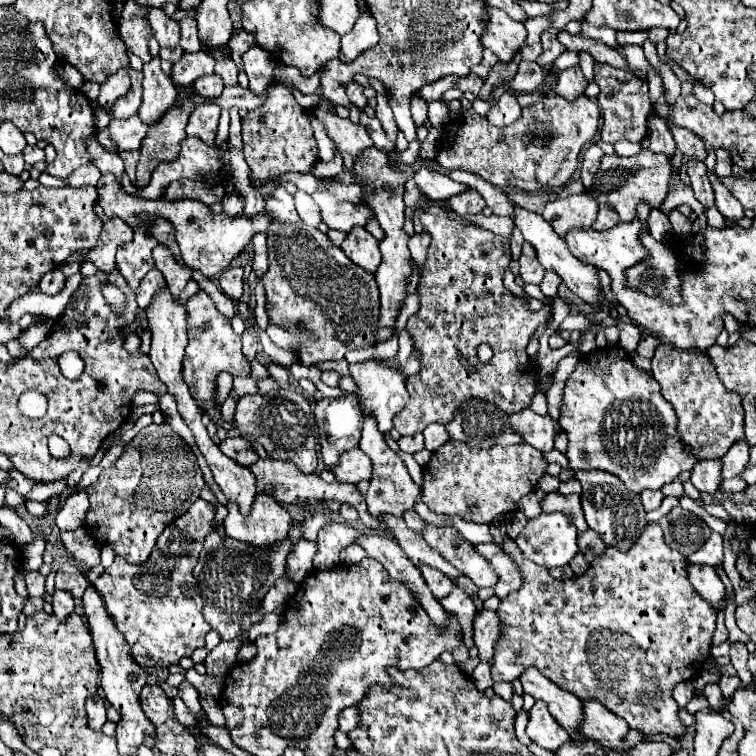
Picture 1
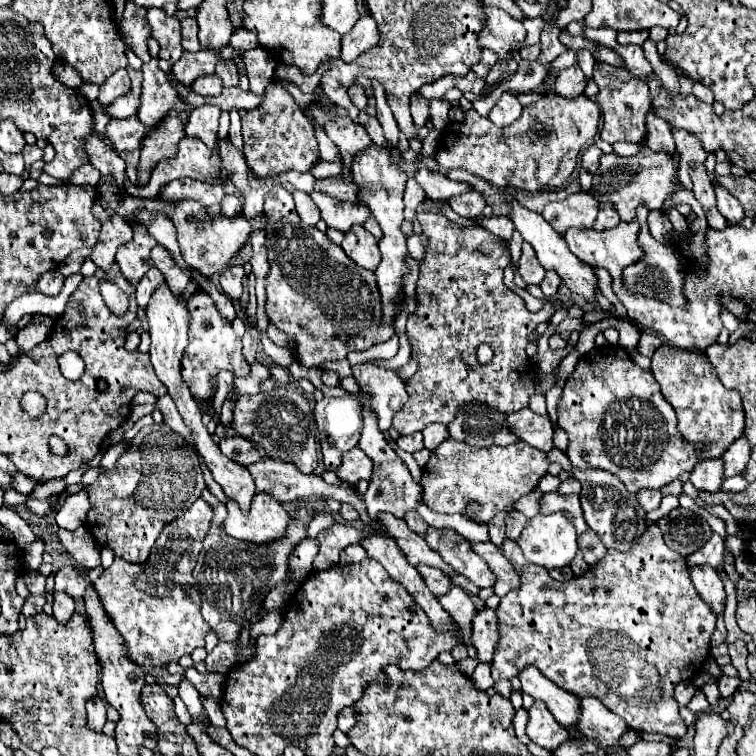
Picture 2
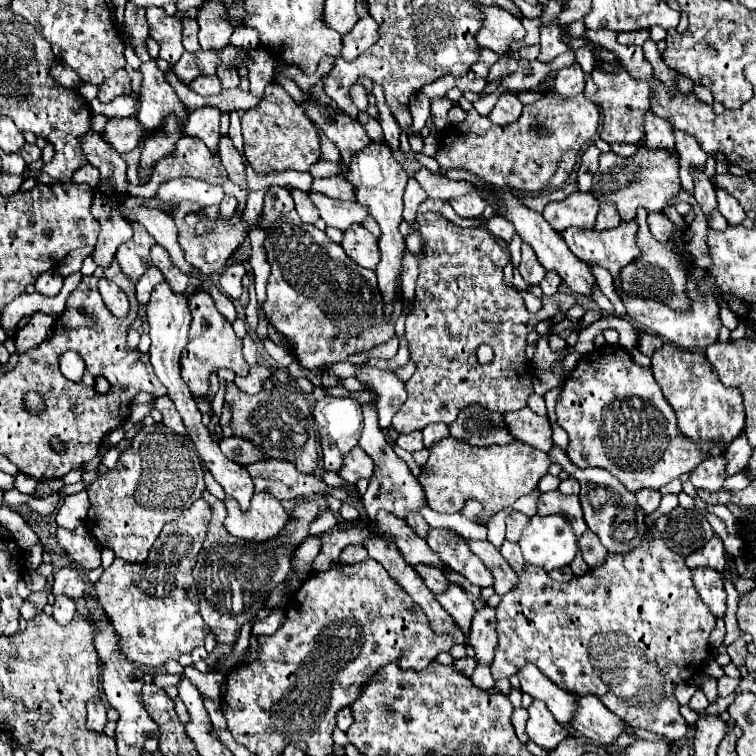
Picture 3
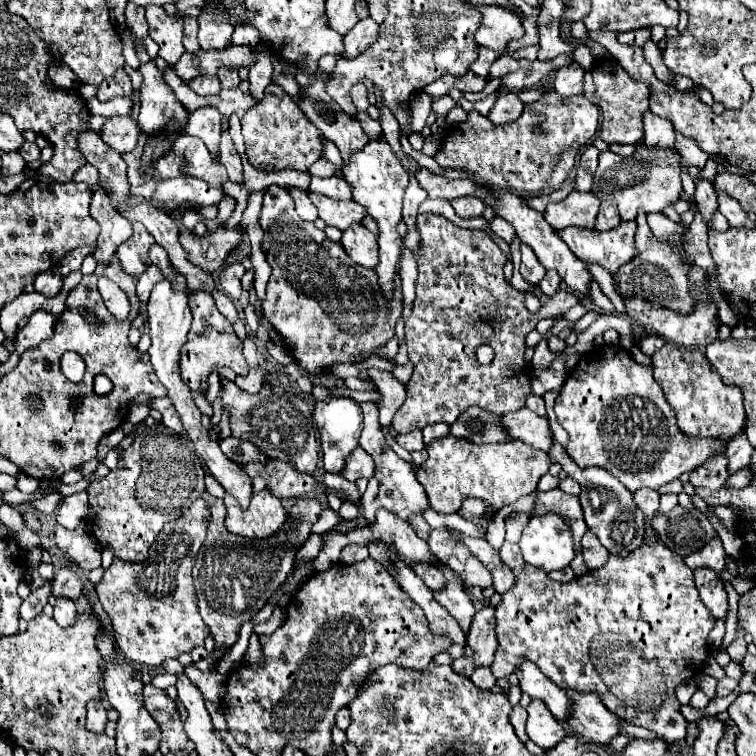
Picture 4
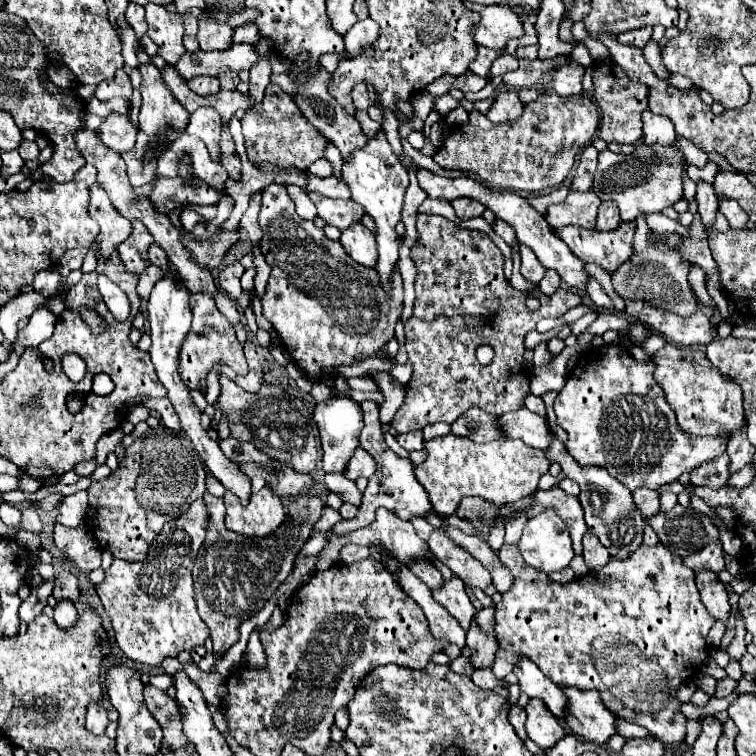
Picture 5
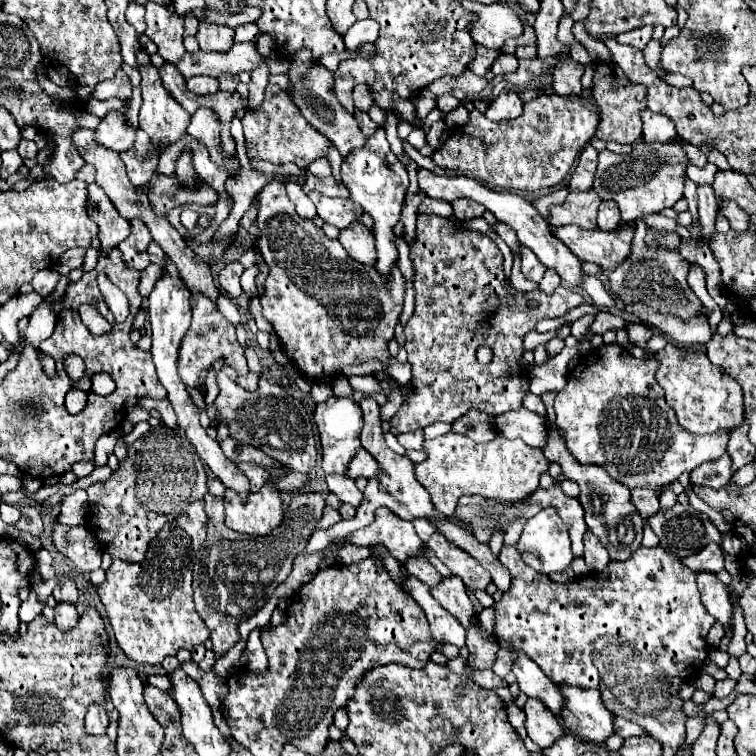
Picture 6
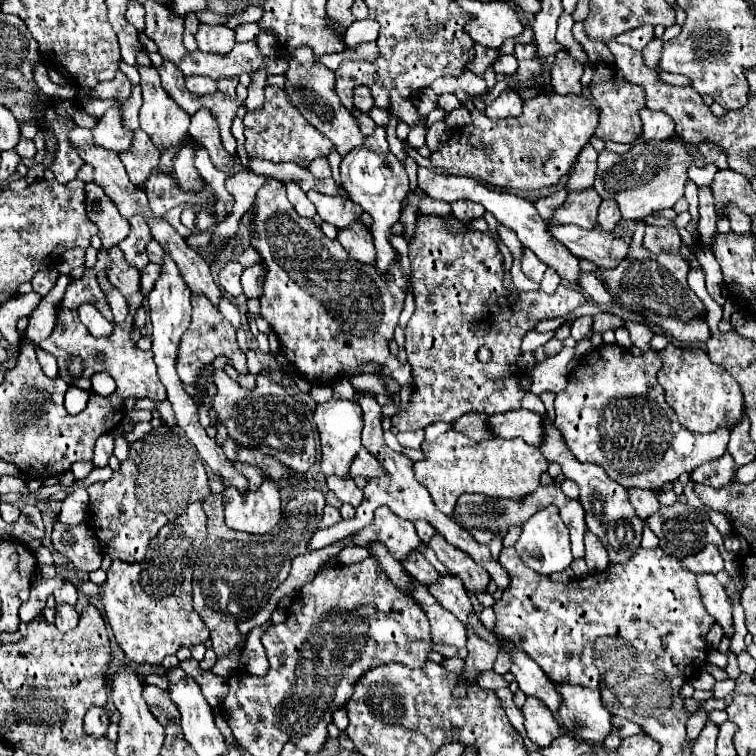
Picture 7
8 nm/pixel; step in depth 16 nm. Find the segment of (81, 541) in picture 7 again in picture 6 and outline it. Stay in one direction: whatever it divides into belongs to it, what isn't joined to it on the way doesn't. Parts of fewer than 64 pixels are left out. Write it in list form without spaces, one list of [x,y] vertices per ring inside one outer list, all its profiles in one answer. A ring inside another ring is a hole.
[[[54,524],[54,546],[74,562],[74,566],[82,572],[92,572],[100,568],[102,548],[96,544],[96,536],[88,526],[68,528],[64,524]]]

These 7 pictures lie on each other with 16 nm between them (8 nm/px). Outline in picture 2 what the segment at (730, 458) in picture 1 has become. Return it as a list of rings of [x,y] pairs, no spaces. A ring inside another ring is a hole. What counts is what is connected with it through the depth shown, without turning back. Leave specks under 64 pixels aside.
[[[740,438],[736,440],[736,444],[732,444],[732,448],[728,448],[728,452],[722,456],[724,460],[724,478],[732,478],[740,472],[744,472],[748,460],[750,460],[750,444],[748,440]]]

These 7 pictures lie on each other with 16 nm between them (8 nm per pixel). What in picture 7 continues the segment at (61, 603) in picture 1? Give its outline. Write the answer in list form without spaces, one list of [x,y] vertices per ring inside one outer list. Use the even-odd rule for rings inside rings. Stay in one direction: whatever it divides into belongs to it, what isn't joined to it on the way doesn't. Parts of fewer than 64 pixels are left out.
[[[60,604],[56,606],[56,628],[60,632],[70,632],[78,624],[78,612],[70,604]]]

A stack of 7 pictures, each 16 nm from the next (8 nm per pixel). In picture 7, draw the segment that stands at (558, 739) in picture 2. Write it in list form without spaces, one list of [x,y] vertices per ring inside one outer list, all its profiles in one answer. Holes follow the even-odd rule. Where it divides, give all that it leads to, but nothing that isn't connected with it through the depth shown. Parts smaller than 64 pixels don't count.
[[[528,698],[526,704],[522,706],[522,712],[526,718],[524,726],[528,732],[528,738],[540,748],[546,748],[548,744],[552,744],[552,740],[556,740],[556,736],[562,736],[562,730],[556,718],[540,700]]]

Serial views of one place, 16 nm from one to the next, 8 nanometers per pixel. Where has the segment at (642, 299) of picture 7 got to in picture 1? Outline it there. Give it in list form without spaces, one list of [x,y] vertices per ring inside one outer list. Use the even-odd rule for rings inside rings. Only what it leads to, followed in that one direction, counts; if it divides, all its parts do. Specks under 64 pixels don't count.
[[[644,201],[637,206],[637,217],[644,224],[642,244],[650,252],[650,258],[644,260],[642,264],[628,268],[626,272],[628,286],[640,292],[648,292],[664,300],[670,300],[672,304],[680,304],[682,298],[680,298],[680,288],[678,288],[680,274],[678,274],[676,256],[668,250],[664,242],[658,242],[648,234],[646,222],[650,211],[651,207]]]

